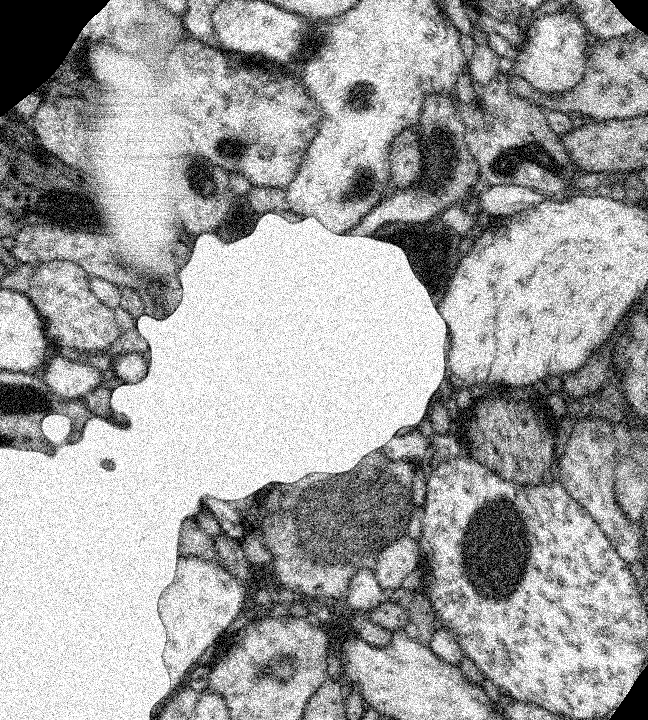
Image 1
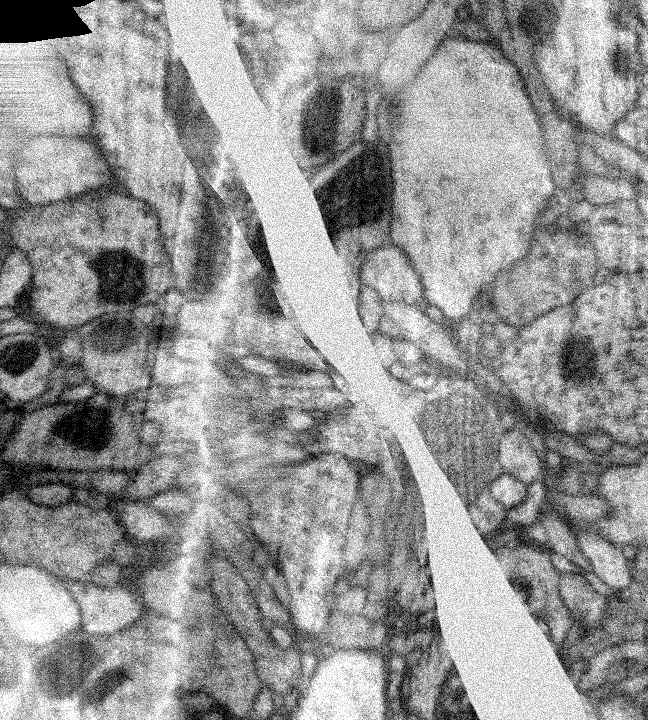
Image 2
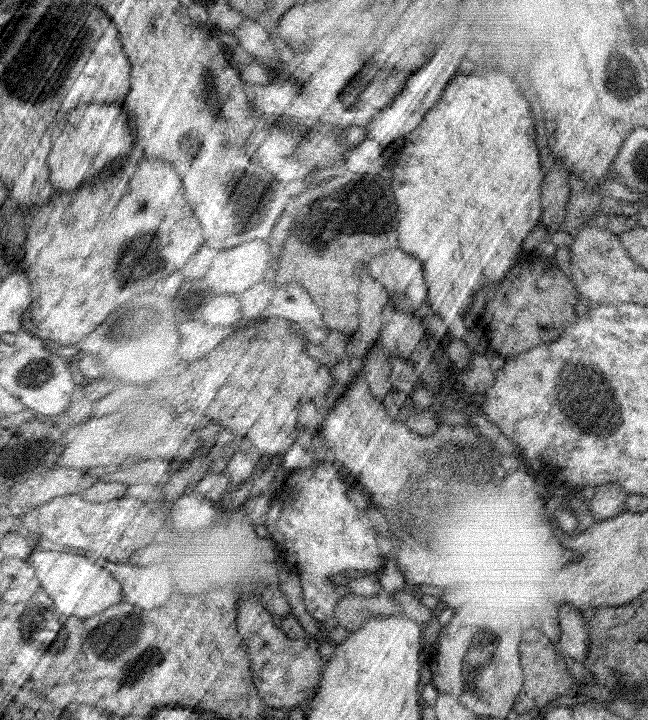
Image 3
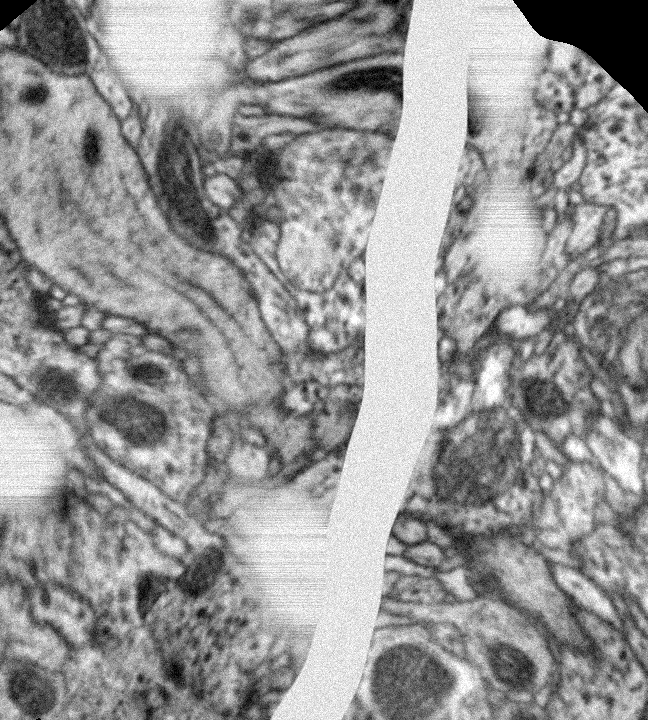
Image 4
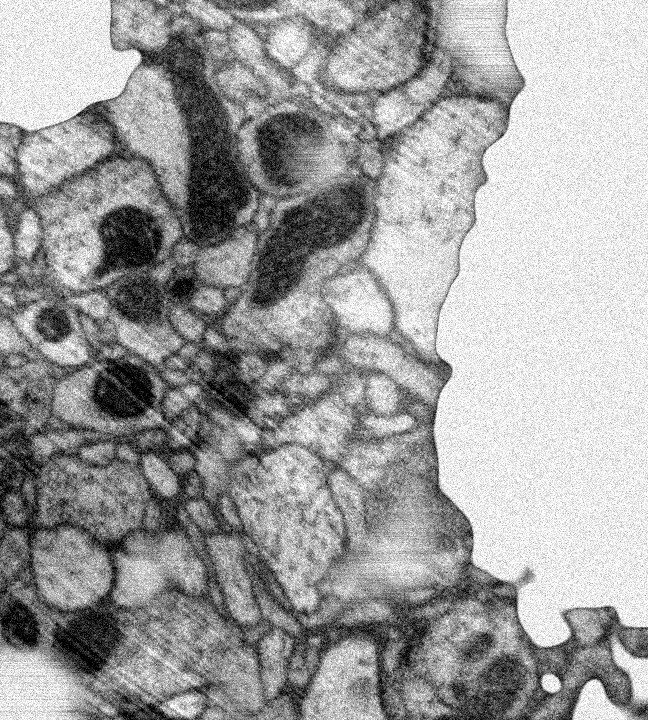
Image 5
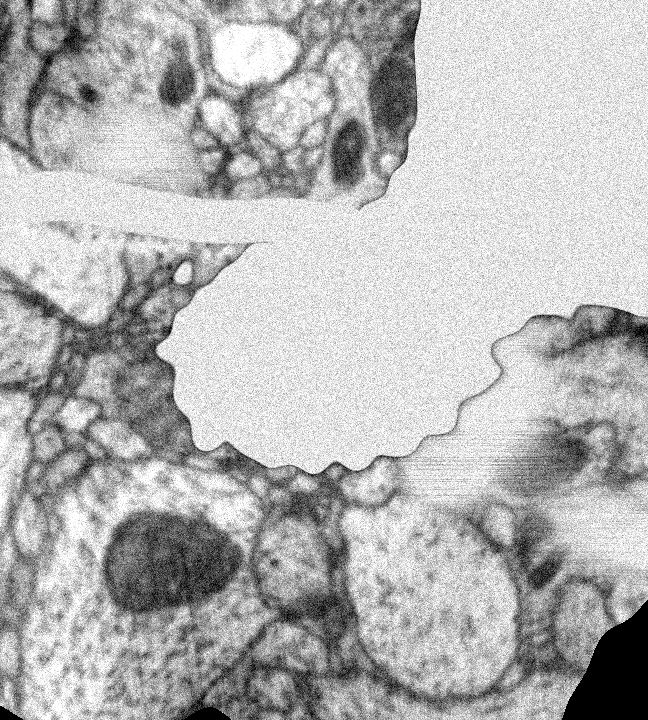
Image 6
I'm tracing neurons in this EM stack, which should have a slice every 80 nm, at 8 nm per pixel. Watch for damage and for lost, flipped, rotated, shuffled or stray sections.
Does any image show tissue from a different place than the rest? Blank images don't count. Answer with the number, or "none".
4

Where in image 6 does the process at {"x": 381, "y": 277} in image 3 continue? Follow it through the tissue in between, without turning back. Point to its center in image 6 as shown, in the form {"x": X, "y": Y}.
{"x": 368, "y": 479}

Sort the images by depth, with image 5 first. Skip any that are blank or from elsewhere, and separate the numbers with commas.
5, 2, 3, 1, 6

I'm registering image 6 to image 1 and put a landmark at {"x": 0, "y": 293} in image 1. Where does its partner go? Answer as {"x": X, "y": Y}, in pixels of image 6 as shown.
{"x": 290, "y": 42}

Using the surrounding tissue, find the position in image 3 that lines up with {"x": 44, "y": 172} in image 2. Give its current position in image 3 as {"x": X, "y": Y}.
{"x": 70, "y": 155}

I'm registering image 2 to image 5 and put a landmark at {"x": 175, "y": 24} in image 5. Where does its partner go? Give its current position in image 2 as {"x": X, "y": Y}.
{"x": 162, "y": 36}

